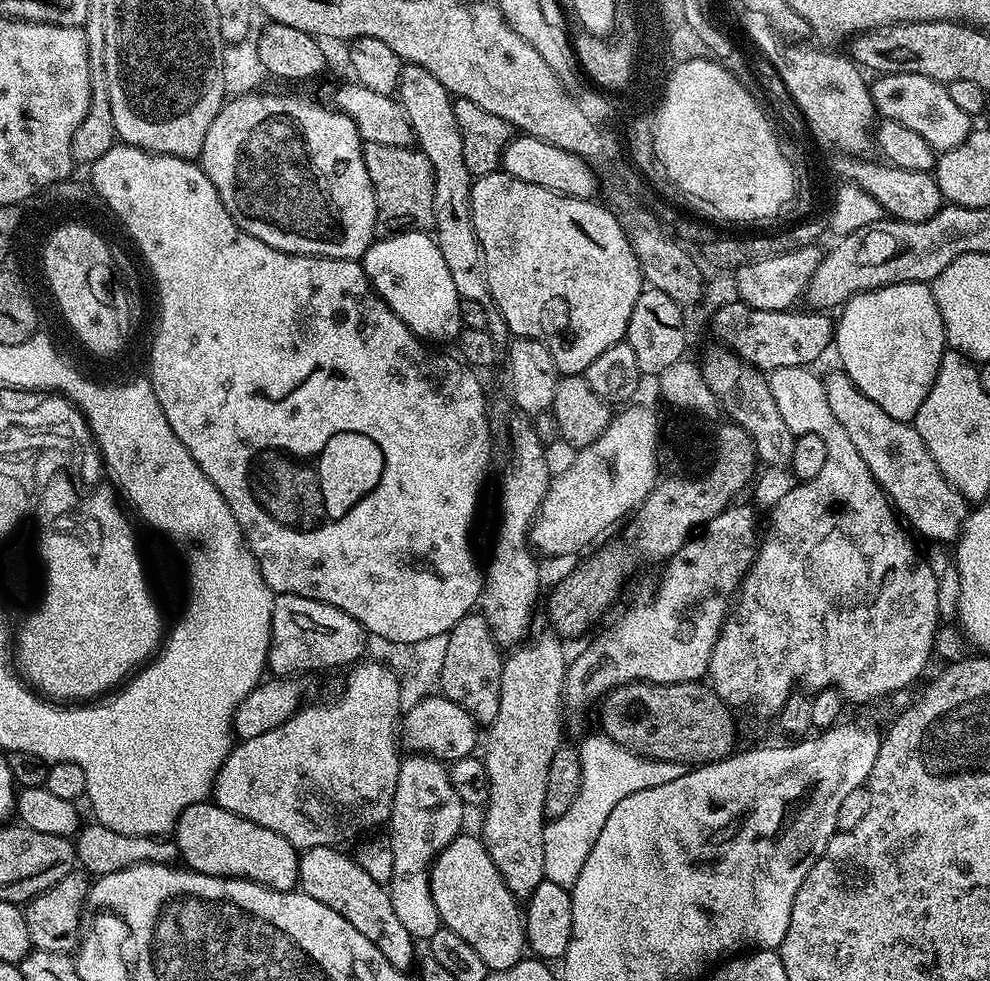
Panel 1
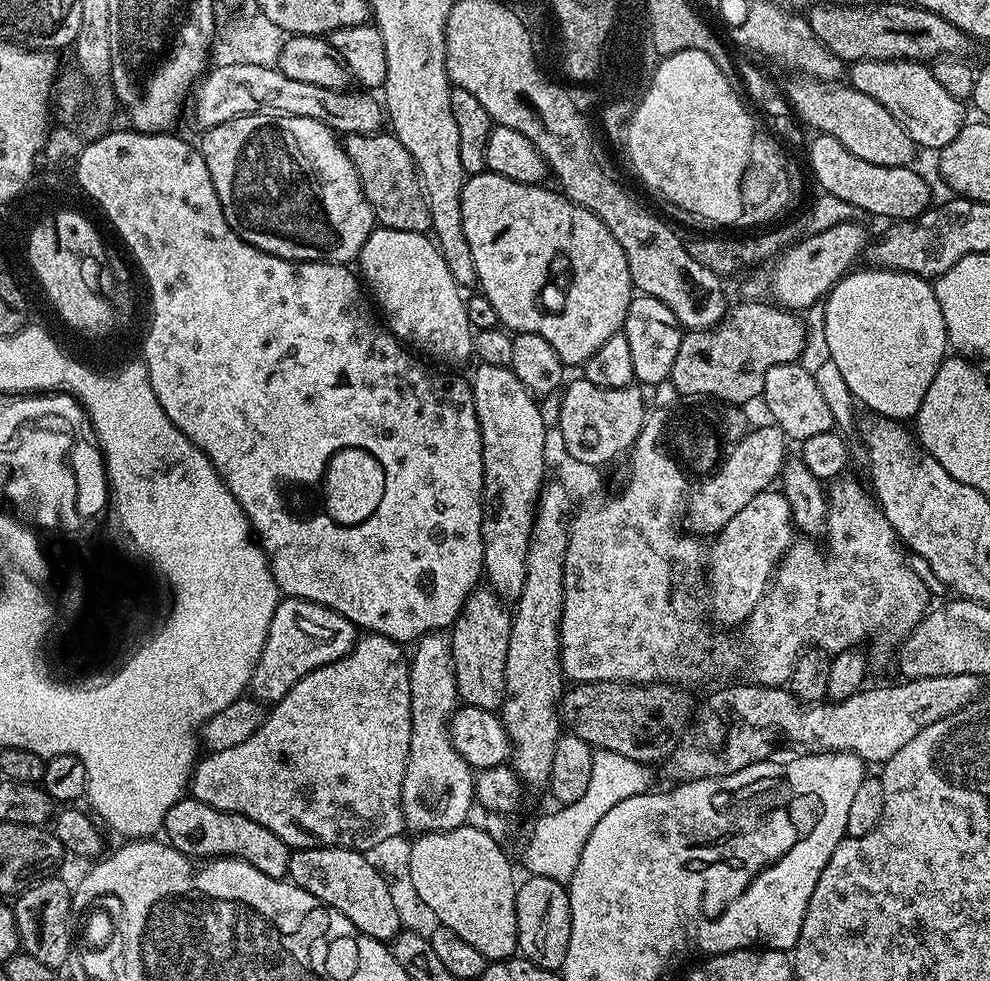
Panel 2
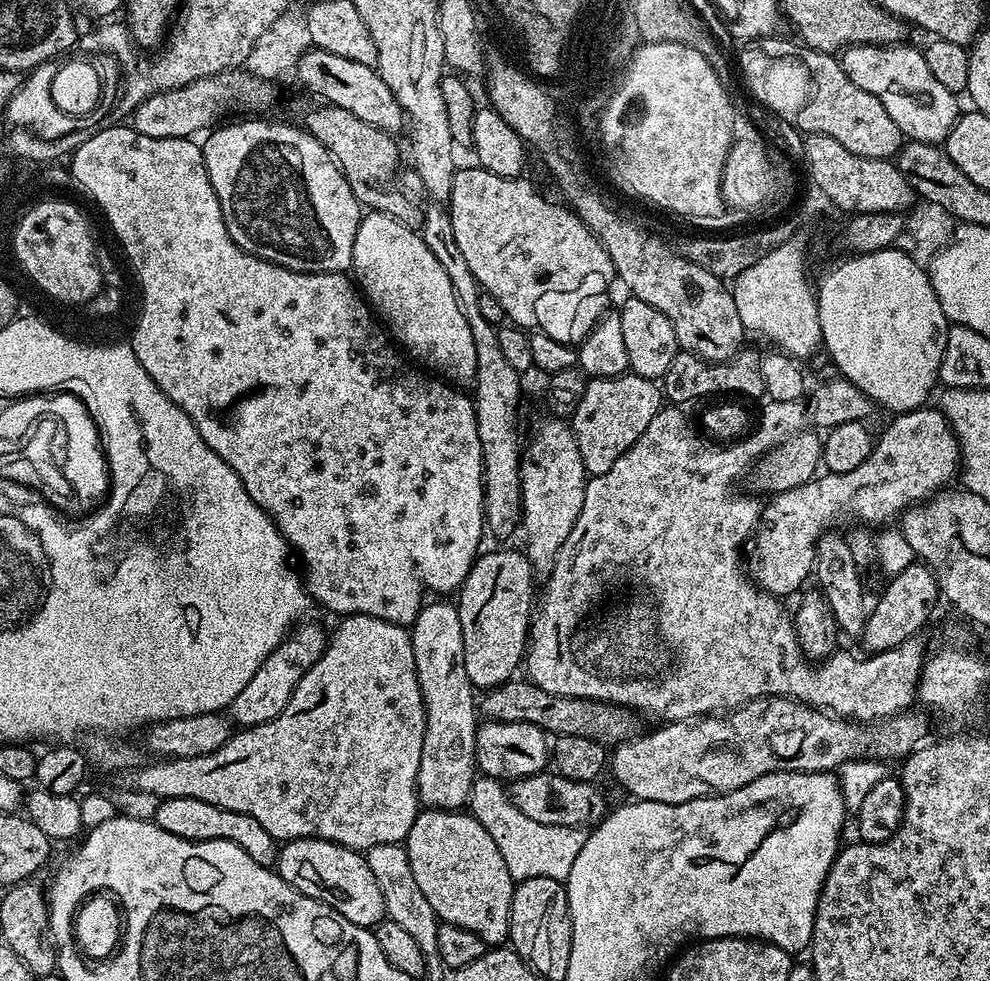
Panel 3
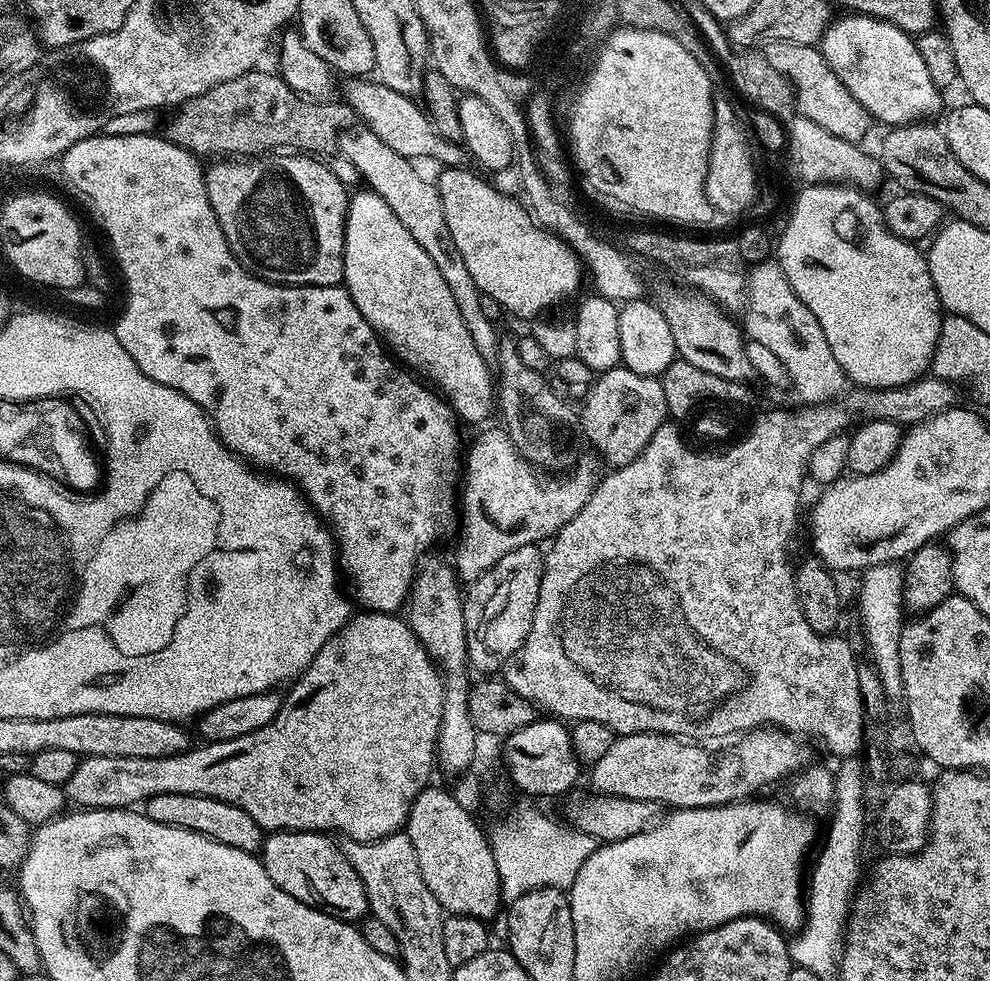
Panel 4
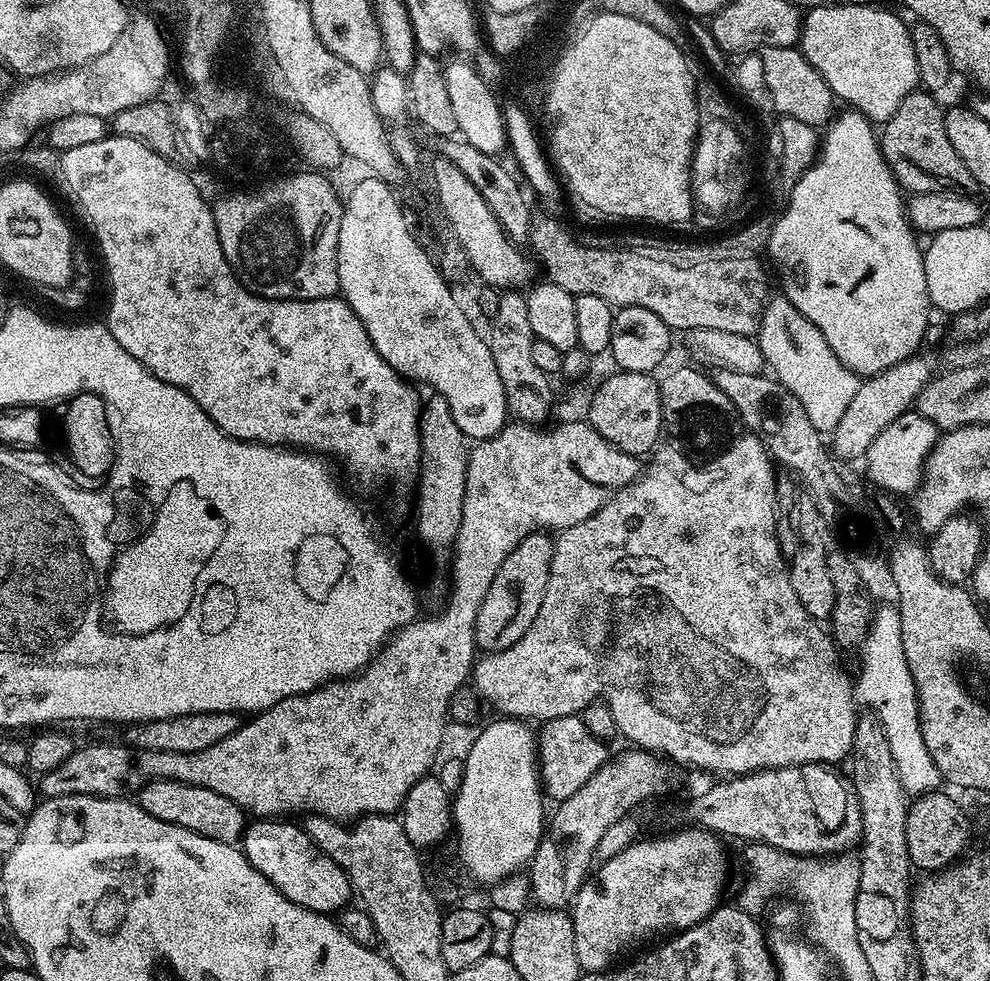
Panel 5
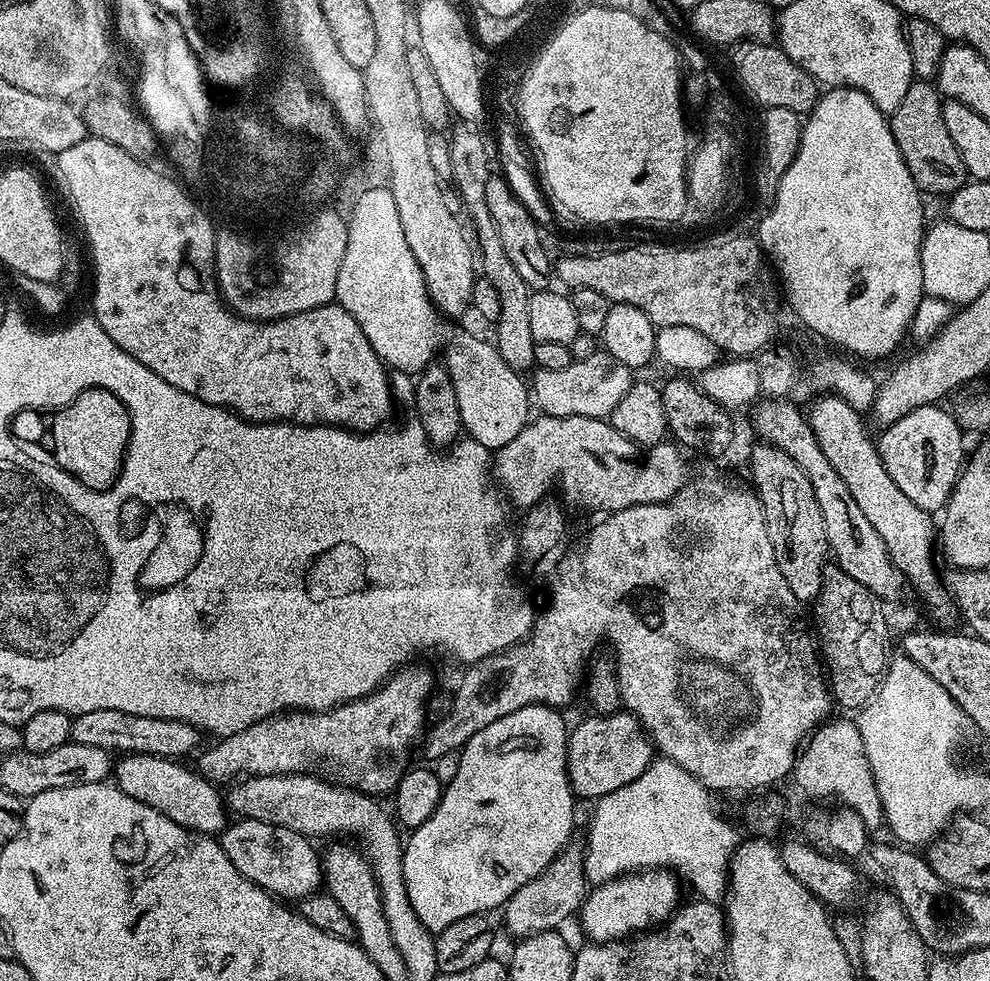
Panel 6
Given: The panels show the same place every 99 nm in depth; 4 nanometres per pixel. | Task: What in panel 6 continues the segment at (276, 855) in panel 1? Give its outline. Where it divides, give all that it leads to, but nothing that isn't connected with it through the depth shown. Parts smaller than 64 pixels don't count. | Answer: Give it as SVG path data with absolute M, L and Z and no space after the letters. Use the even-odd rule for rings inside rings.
M125 755L115 763L114 783L117 788L130 794L130 798L138 798L138 802L158 810L158 814L166 814L170 822L178 822L178 826L199 832L201 836L219 837L230 823L225 797L216 789L219 787L200 775L199 771L192 769L191 772L179 759Z

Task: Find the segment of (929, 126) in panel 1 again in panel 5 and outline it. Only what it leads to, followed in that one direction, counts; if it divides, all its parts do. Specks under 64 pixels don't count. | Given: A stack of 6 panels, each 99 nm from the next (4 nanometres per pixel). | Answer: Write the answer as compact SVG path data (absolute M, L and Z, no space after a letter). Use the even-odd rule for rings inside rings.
M825 2L820 8L807 9L806 15L802 20L798 47L803 52L805 58L818 70L818 74L822 74L822 78L830 86L833 97L837 101L845 100L848 103L845 105L851 106L855 111L862 113L872 122L888 120L894 114L894 110L898 110L902 98L908 96L911 92L917 91L920 84L918 62L914 58L914 46L912 45L912 34L909 25L907 23L904 25L894 13L887 12L884 8L875 8L872 4L832 4L832 2Z

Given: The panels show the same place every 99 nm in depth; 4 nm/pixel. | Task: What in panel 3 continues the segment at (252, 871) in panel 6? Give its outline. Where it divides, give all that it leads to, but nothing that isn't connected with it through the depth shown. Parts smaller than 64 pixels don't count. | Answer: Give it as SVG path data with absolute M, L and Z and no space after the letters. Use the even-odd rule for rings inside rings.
M290 840L279 849L274 868L287 884L294 886L294 890L338 910L342 918L358 926L372 930L385 919L384 899L382 890L378 890L378 878L374 878L374 870L370 870L367 859L353 848L343 848L341 844L329 840Z

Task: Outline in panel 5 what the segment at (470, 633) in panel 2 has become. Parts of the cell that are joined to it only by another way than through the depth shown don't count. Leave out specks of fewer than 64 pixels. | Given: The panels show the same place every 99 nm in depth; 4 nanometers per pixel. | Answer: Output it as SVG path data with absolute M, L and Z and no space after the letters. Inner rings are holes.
M547 531L530 533L514 546L506 562L502 562L502 570L494 574L494 582L490 582L486 598L482 598L476 619L476 646L481 653L501 652L514 646L514 642L530 630L534 618L538 618L538 609L546 595L546 582L550 582L553 543Z

